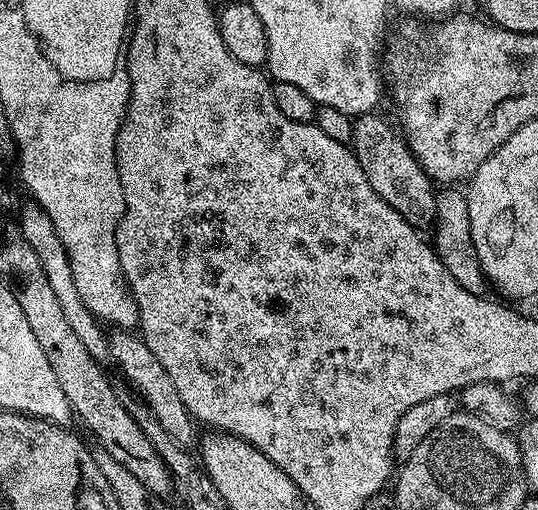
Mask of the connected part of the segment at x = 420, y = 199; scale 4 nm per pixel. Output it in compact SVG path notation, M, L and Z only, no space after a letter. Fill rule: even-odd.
M371 112L354 118L353 137L349 145L373 191L405 217L416 230L423 231L425 227L430 228L434 224L437 194L434 184L398 132L394 132L378 115Z

